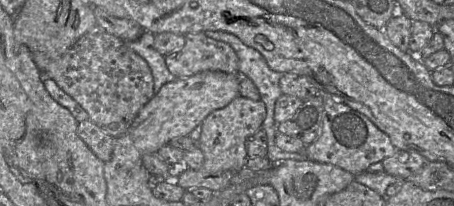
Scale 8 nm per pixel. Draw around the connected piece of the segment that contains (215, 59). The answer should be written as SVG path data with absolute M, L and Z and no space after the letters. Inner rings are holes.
M204 32L184 36L184 46L165 56L166 66L176 79L203 71L238 73L238 56L229 44L210 38Z

